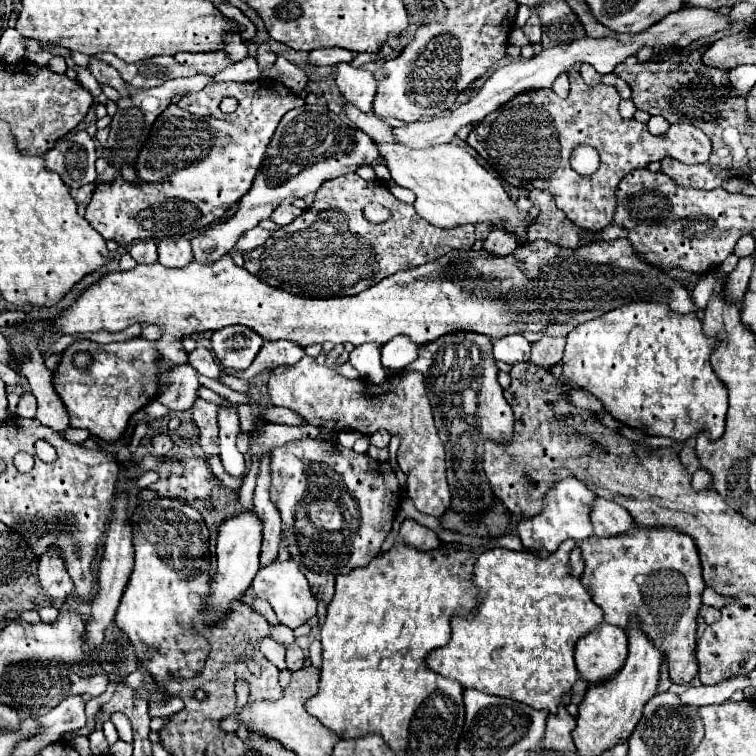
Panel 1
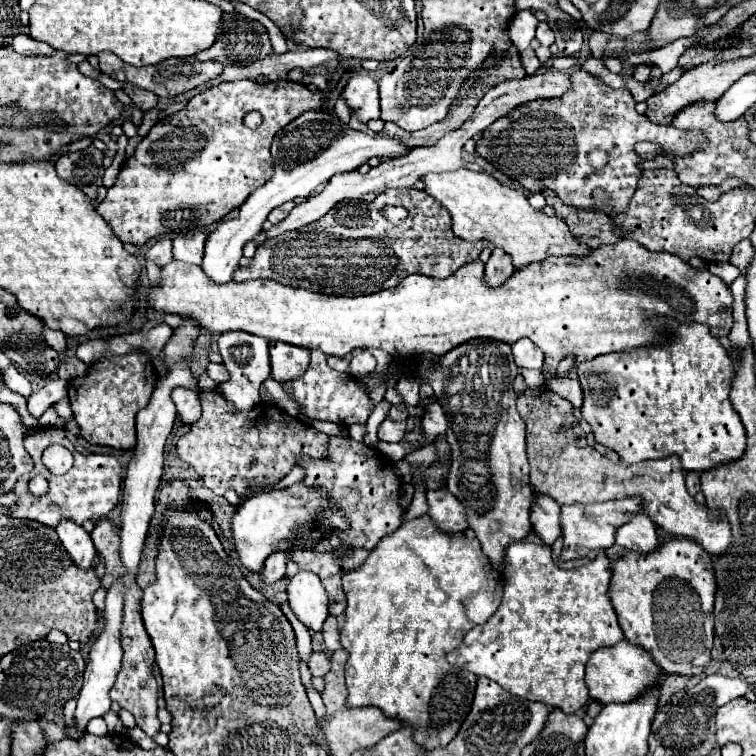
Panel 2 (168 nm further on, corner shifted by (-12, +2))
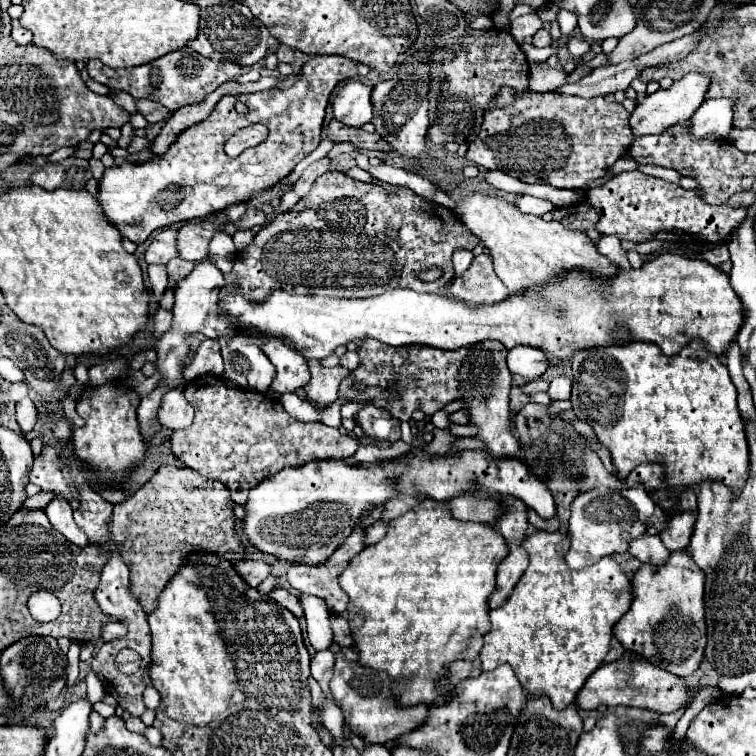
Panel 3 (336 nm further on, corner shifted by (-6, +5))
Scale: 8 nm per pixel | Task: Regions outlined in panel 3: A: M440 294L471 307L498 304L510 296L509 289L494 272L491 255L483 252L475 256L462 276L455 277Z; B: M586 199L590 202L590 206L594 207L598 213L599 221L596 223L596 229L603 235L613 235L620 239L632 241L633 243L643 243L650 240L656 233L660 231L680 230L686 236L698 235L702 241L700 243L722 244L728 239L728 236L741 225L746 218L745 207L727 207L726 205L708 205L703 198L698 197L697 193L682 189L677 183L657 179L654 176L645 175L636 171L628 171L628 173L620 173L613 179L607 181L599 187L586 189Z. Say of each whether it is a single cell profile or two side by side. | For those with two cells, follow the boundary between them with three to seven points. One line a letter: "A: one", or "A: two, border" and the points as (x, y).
A: one
B: one

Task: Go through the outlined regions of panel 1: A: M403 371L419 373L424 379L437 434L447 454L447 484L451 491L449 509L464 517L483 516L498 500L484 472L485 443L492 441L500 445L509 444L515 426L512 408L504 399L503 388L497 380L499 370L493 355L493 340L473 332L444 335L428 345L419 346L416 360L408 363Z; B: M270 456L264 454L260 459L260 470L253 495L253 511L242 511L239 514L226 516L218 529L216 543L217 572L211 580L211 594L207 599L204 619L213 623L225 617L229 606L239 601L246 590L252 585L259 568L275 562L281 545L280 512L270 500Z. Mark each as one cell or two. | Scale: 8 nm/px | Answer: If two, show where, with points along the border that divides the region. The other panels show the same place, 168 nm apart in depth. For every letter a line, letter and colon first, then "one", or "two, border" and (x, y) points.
A: one
B: two, border (252, 511), (259, 517), (262, 524), (262, 539), (258, 557), (258, 563), (261, 566)

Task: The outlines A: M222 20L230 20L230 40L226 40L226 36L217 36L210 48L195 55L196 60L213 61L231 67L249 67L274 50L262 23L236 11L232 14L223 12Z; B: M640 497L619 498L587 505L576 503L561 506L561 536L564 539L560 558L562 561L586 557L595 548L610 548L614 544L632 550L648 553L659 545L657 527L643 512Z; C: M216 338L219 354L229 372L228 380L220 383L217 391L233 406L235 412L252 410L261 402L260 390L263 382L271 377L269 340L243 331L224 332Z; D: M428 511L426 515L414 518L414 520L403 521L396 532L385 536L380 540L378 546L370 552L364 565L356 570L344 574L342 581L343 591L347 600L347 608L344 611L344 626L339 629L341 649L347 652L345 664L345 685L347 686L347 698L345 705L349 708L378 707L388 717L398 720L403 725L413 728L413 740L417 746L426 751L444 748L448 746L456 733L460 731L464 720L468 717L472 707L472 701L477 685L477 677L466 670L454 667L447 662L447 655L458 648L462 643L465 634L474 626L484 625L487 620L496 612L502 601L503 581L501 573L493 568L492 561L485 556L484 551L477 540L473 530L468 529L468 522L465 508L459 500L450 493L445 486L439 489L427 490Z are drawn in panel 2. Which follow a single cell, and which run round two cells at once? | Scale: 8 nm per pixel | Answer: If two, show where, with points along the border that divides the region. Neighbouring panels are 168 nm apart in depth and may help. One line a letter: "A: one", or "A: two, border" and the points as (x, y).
A: one
B: two, border (641, 510), (636, 511), (615, 530), (615, 543)
C: one
D: two, border (427, 514), (428, 518), (445, 533), (467, 529)

